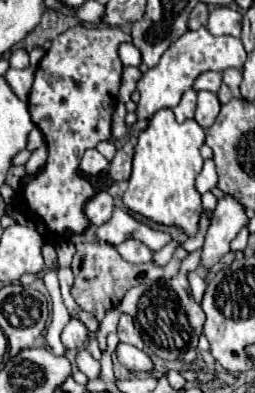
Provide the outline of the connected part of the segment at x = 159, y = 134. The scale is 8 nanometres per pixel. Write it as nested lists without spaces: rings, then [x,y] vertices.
[[[158,110],[152,116],[148,128],[140,132],[134,146],[132,176],[128,180],[128,190],[124,192],[122,202],[130,210],[154,222],[180,226],[188,236],[194,236],[202,212],[200,194],[194,188],[194,180],[204,164],[200,156],[202,144],[204,130],[196,120],[184,120],[180,124],[176,122],[172,110]]]

